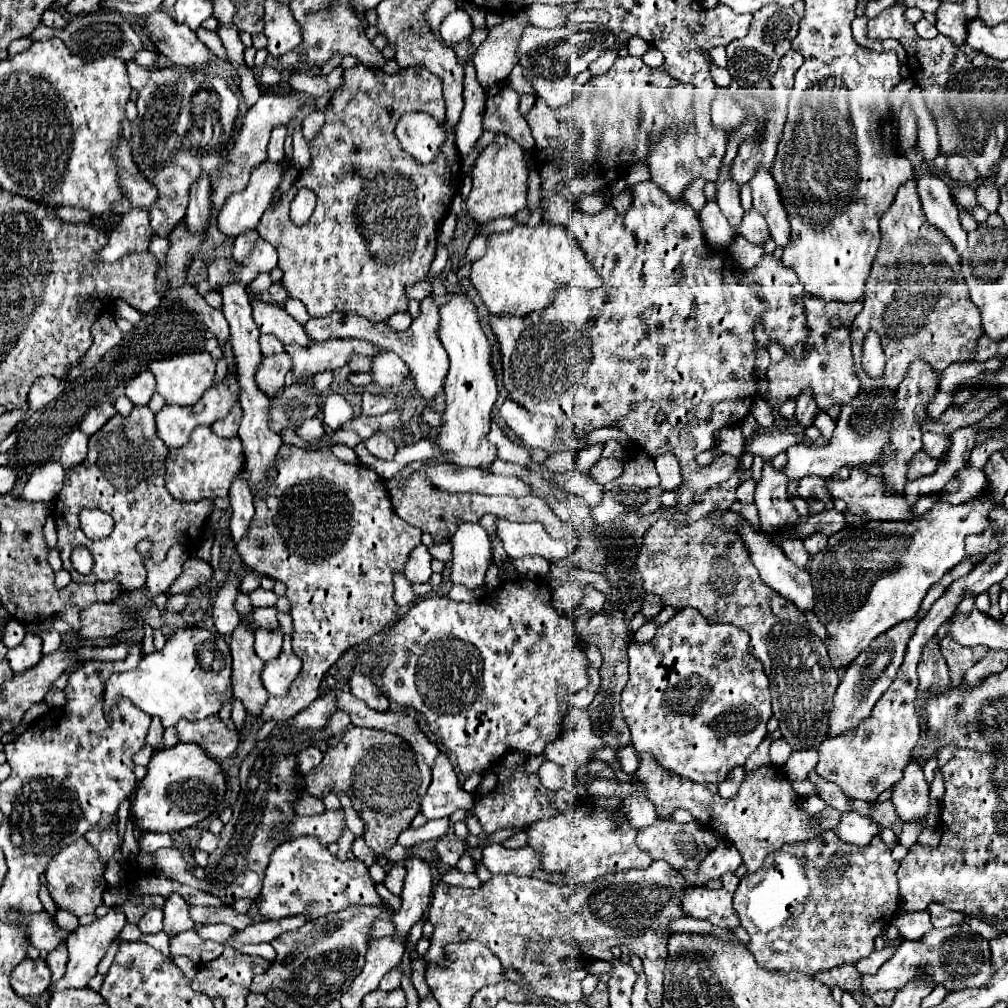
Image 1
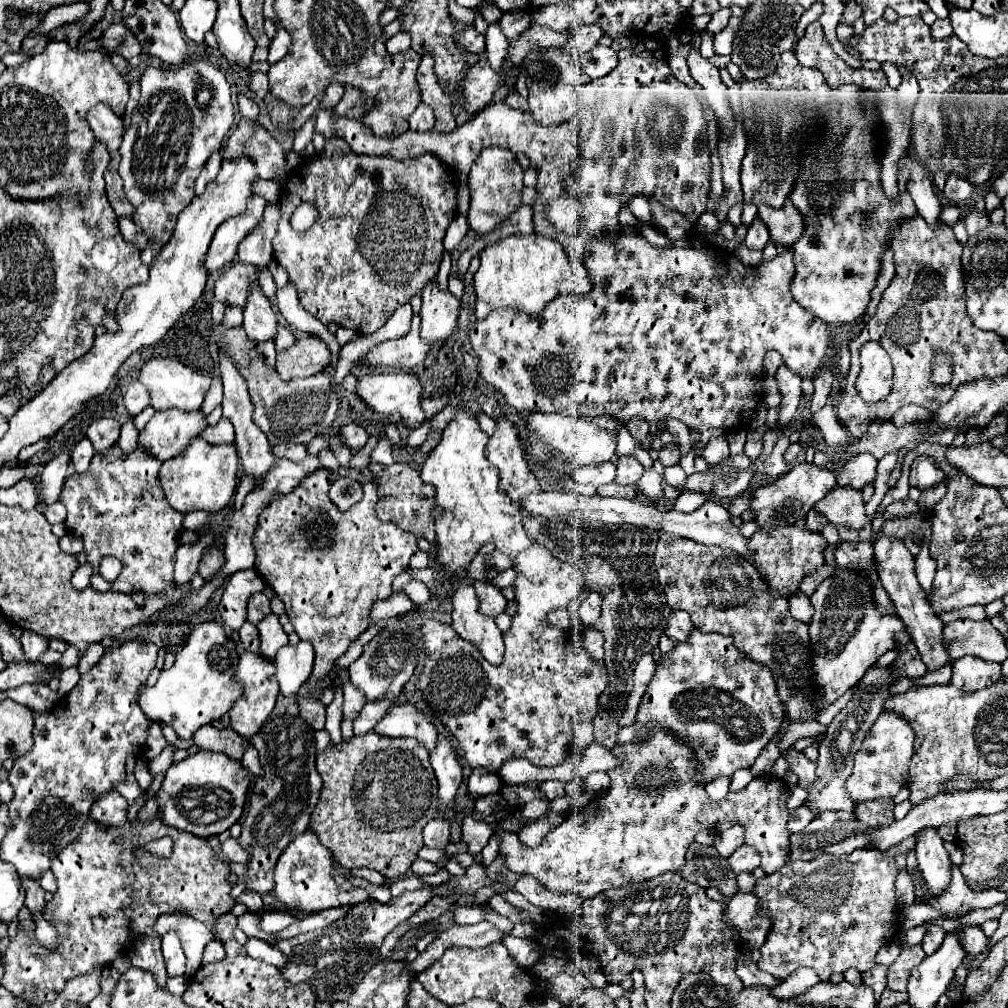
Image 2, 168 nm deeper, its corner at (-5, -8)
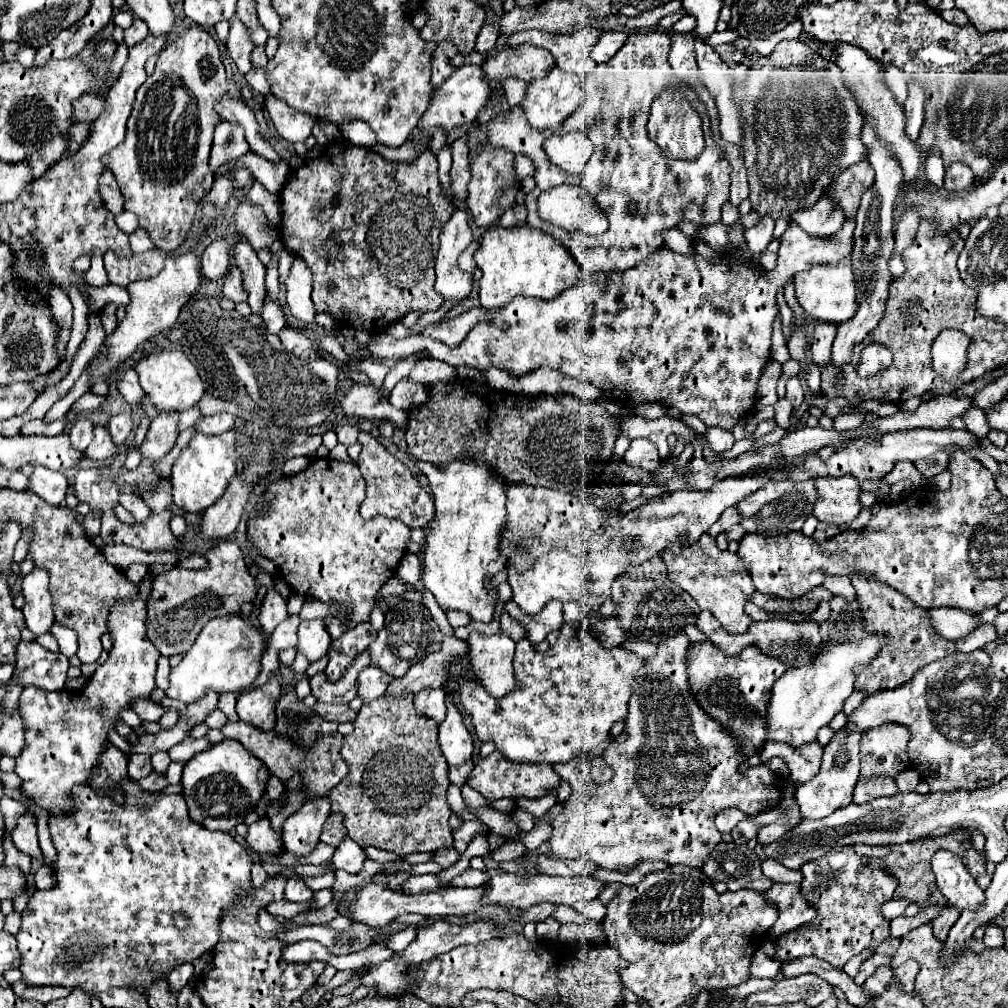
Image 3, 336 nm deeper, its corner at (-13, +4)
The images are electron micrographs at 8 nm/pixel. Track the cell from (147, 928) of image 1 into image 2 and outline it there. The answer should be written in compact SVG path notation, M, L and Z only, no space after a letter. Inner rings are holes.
M141 936L141 940L137 940L137 944L133 944L133 948L129 950L127 956L133 966L153 972L157 982L161 986L165 986L167 972L165 972L165 960L161 954L161 938L159 936Z

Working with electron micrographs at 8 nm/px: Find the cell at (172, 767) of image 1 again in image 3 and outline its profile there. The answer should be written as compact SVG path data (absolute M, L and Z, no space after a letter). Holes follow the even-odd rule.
M223 740L213 748L195 754L183 770L183 796L189 806L189 816L197 824L209 830L229 832L255 810L259 798L265 792L269 770L237 740Z

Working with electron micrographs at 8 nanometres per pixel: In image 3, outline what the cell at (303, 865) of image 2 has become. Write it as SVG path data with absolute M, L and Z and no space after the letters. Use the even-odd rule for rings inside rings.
M313 798L307 800L289 820L283 824L283 842L287 852L293 856L307 856L319 842L321 826L331 814L329 798Z

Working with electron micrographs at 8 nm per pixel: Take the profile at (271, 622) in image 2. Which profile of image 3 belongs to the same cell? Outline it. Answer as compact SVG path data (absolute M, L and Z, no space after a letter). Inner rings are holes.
M269 586L267 594L265 594L265 600L259 608L259 616L257 616L263 632L269 636L275 630L275 626L279 622L283 622L287 616L289 614L287 614L287 608L285 608L285 600L277 594L277 590L273 586Z

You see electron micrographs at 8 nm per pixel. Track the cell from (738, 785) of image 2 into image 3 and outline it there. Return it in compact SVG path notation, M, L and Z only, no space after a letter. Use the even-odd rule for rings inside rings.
M767 742L761 750L761 758L763 762L767 762L773 756L779 756L789 766L793 782L803 784L803 782L809 782L819 772L823 748L819 750L819 754L813 756L811 748L793 748L781 742Z

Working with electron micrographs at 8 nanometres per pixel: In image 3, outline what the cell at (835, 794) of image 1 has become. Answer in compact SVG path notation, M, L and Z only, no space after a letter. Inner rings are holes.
M839 596L831 600L831 620L819 626L825 644L821 646L821 654L815 658L813 666L787 670L773 686L773 698L765 716L767 742L785 742L791 746L813 742L817 738L817 730L831 722L853 692L853 666L869 664L885 644L883 636L869 636L861 630L863 620L859 616L857 602L847 604Z

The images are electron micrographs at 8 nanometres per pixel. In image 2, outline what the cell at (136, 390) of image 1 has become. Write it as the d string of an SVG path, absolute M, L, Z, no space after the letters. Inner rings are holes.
M139 380L131 382L131 386L125 392L125 408L127 408L127 412L131 416L137 416L147 406L149 406L149 392L143 388L143 384Z

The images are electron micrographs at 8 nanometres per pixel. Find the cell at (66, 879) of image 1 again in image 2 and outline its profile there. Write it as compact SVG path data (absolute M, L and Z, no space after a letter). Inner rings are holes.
M155 816L151 824L141 824L139 820L135 820L135 824L127 822L123 828L117 830L107 830L89 820L81 830L81 836L63 852L59 852L59 856L53 860L51 872L57 880L57 892L53 900L45 904L45 918L57 924L59 948L55 952L45 950L43 946L39 946L37 940L29 940L19 932L5 952L5 976L1 980L1 986L5 986L13 996L33 1006L41 1006L43 1002L55 1000L57 994L65 988L67 980L71 980L73 976L89 972L95 966L109 964L117 954L123 954L137 936L155 936L151 924L159 914L181 908L211 926L219 914L229 912L235 904L235 900L229 896L229 864L225 864L213 852L205 838L191 836L189 832L165 826L159 816ZM163 836L169 836L173 840L173 854L169 858L159 858L143 848L143 844L159 840Z

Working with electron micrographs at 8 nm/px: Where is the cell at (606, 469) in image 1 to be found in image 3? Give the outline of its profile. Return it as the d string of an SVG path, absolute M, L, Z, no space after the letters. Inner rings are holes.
M643 438L631 440L631 446L623 458L629 466L637 466L637 468L643 468L647 472L655 472L661 466L657 446L649 440L643 440Z

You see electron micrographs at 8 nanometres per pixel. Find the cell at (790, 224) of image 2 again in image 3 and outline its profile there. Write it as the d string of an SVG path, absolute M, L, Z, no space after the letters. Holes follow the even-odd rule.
M823 196L821 200L817 200L817 204L793 212L791 220L811 236L831 236L843 226L845 216L839 208L833 208L833 202L827 196Z

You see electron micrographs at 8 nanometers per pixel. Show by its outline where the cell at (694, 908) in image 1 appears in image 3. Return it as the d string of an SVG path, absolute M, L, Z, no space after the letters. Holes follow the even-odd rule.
M775 882L773 888L765 892L765 898L779 908L779 922L775 922L775 926L771 928L771 936L791 932L793 928L799 928L805 922L811 922L813 916L817 916L815 908L811 904L805 904L799 884Z

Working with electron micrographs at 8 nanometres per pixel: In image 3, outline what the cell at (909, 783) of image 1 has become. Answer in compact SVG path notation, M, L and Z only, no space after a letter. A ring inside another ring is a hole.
M939 850L933 856L933 872L937 876L937 886L951 906L957 910L973 910L985 902L985 894L969 876L965 864L951 852Z

